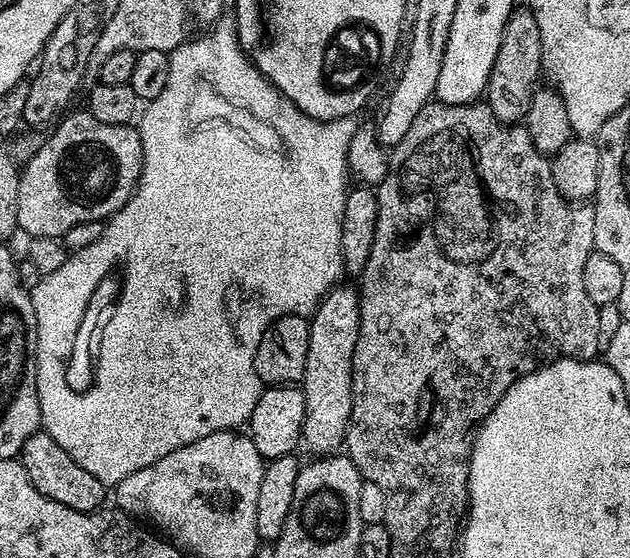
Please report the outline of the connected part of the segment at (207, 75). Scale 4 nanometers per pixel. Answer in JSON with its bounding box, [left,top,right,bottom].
[30,22,357,485]

